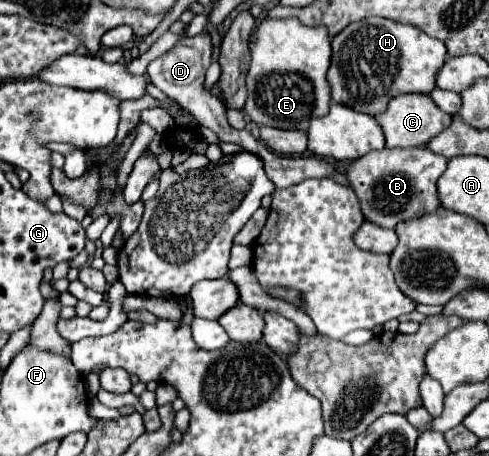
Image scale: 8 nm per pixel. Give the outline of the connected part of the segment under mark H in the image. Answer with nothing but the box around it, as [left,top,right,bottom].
[328,18,446,116]

